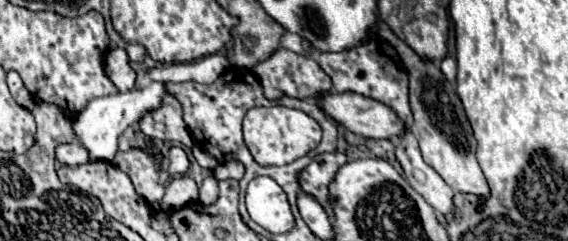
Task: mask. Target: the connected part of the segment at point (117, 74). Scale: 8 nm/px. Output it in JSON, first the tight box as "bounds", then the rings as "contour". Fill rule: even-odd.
{"bounds":[108,47,134,89],"contour":[[[112,47],[108,51],[108,77],[118,89],[132,89],[134,87],[134,71],[128,63],[128,55],[120,47]]]}

